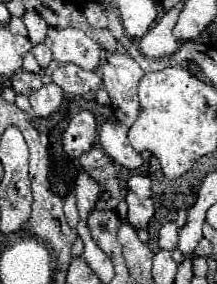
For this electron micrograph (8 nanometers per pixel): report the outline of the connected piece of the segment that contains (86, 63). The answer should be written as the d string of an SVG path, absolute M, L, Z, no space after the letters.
M47 29L45 45L53 51L55 61L75 63L83 69L97 69L101 63L101 47L77 29Z

